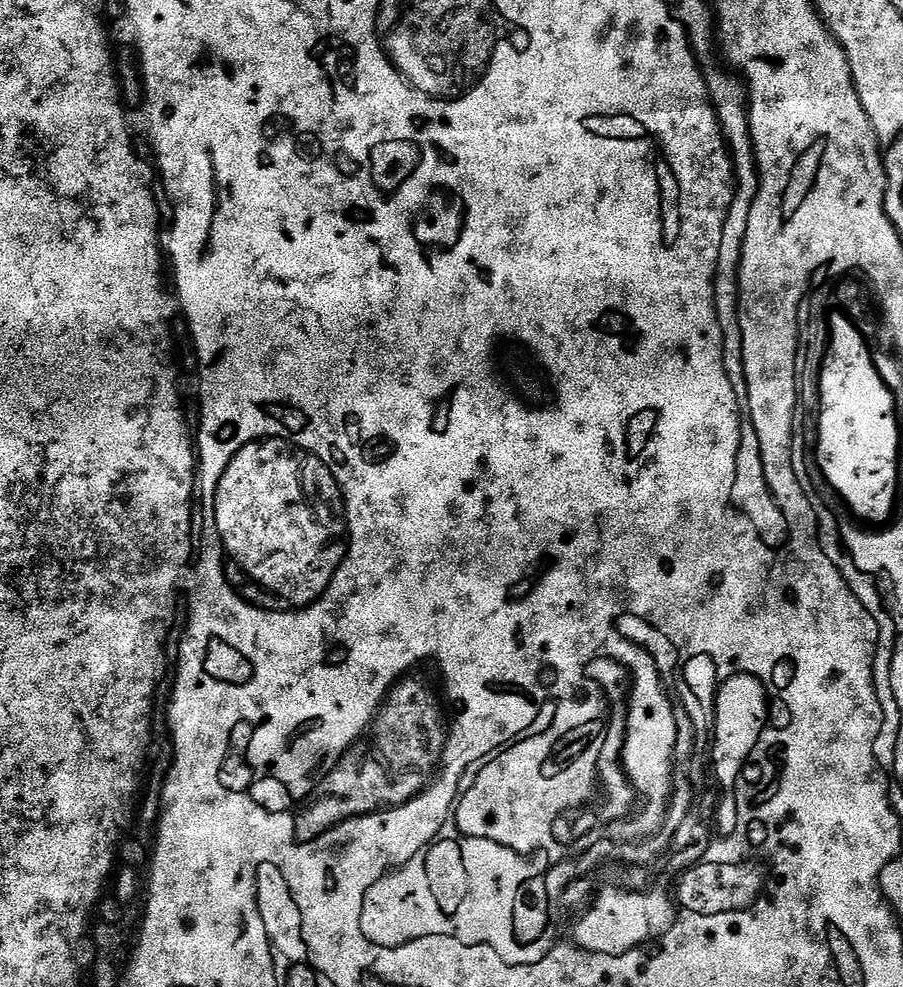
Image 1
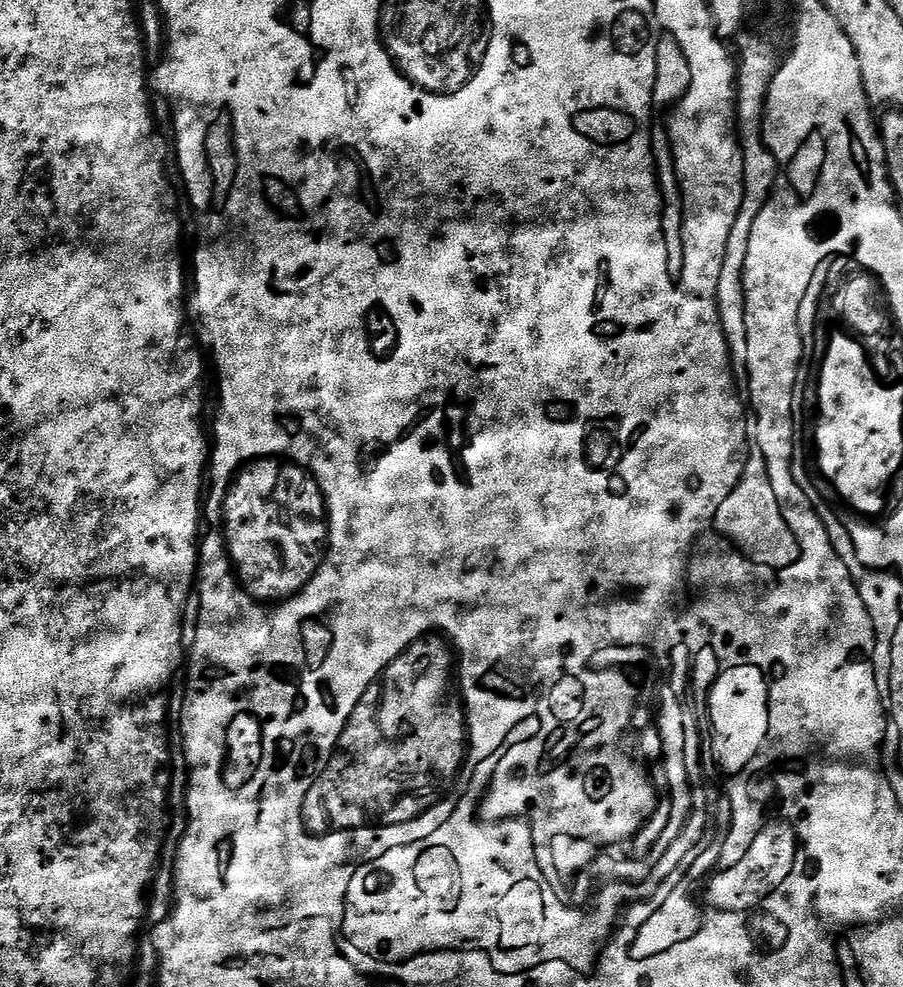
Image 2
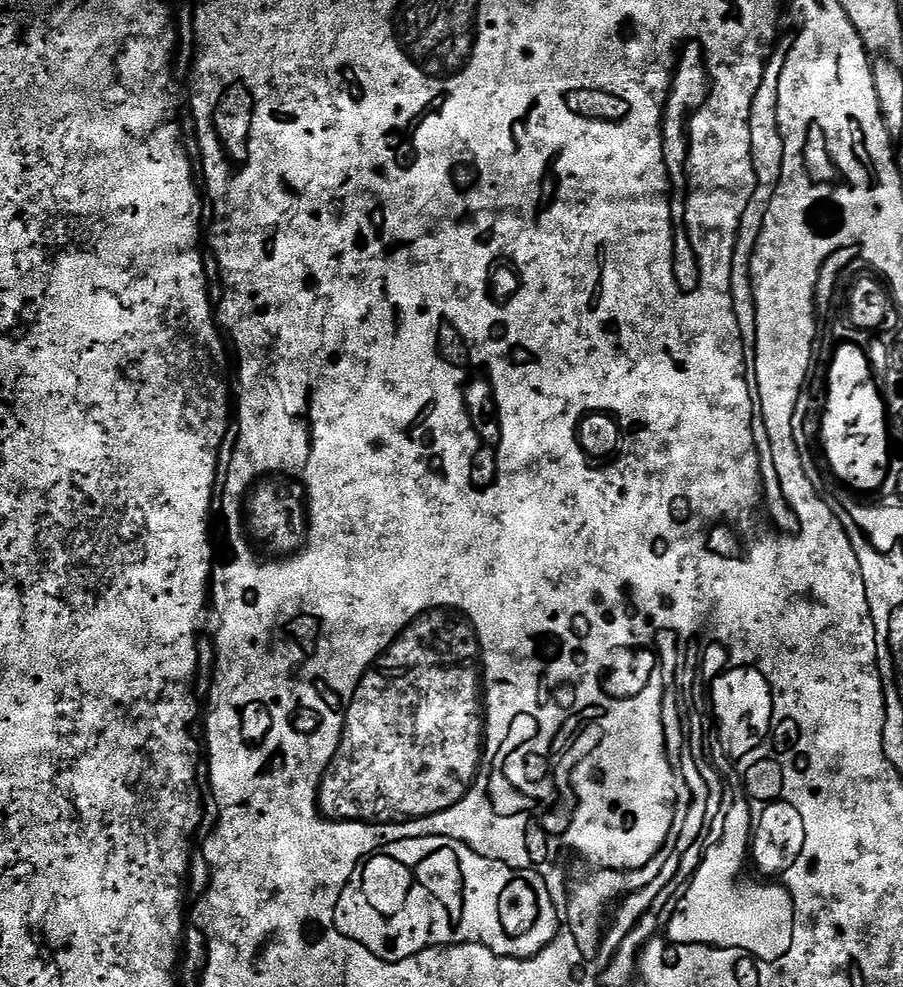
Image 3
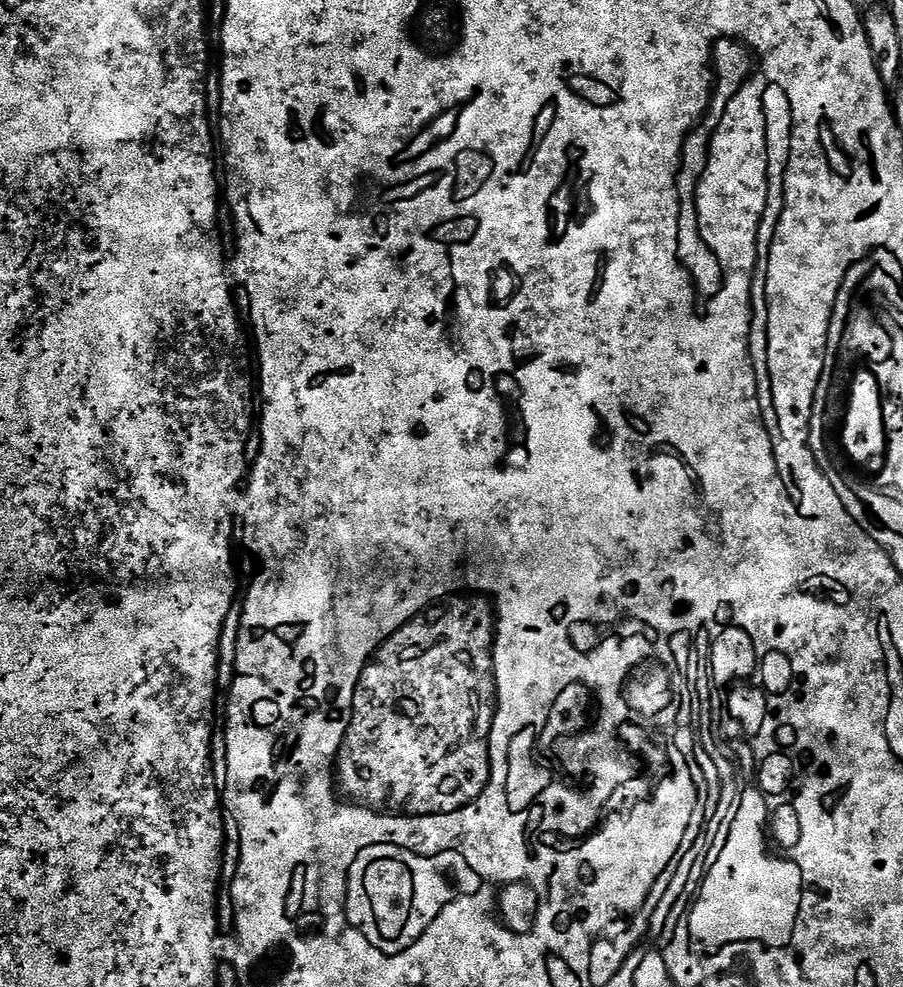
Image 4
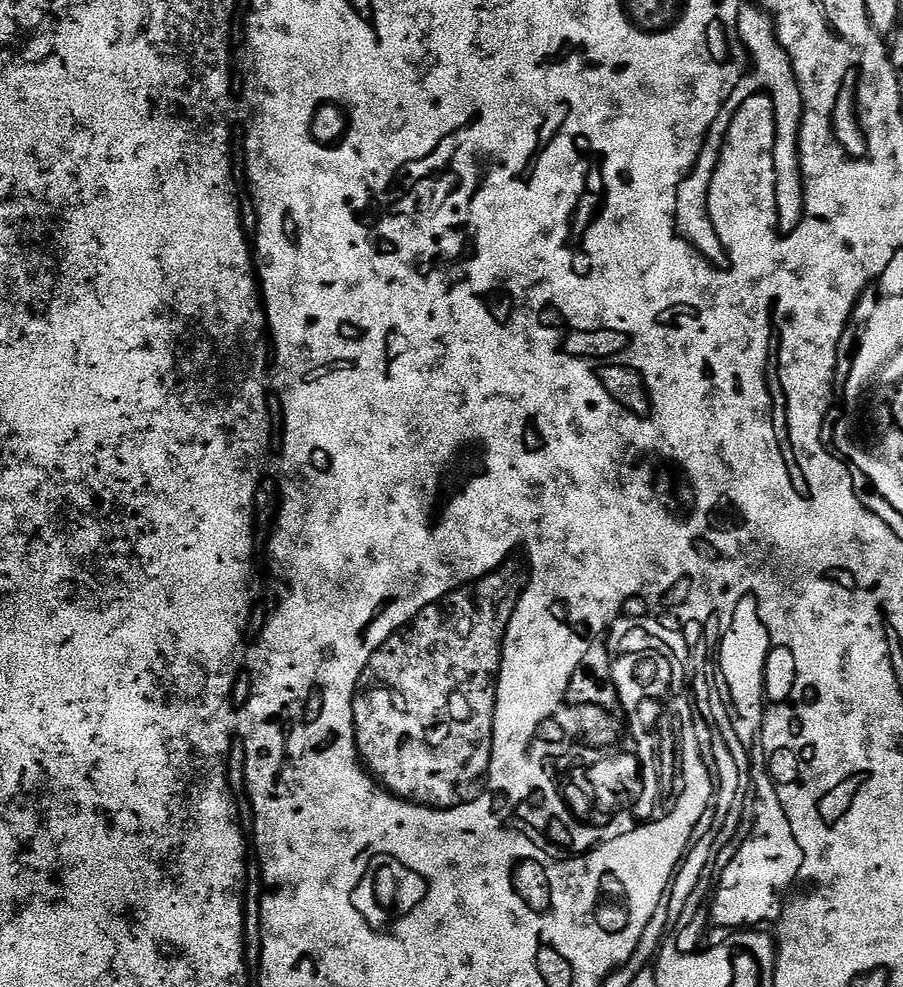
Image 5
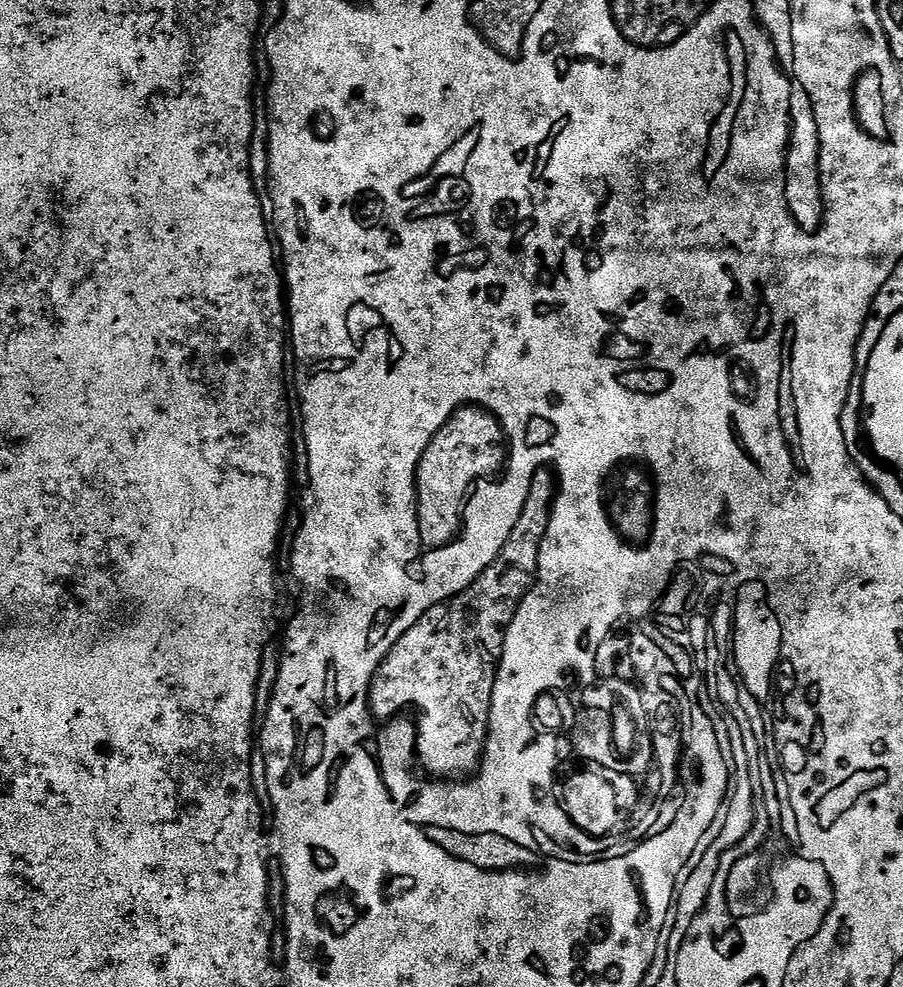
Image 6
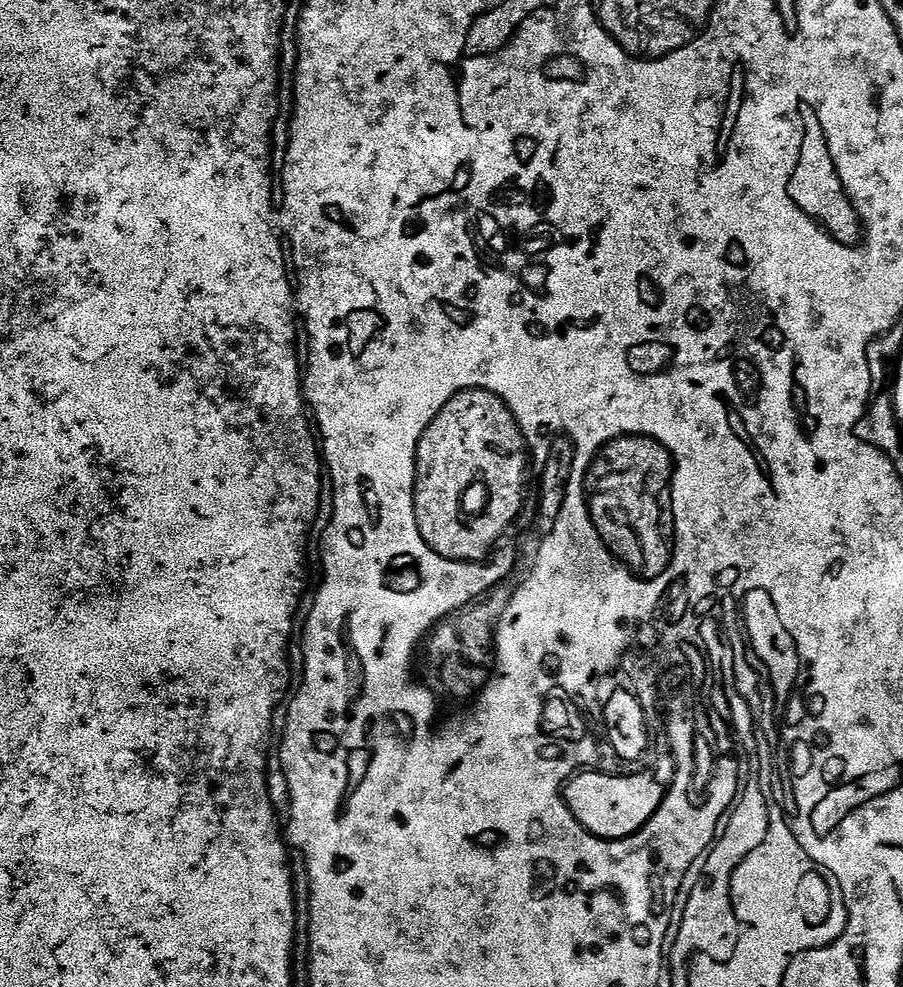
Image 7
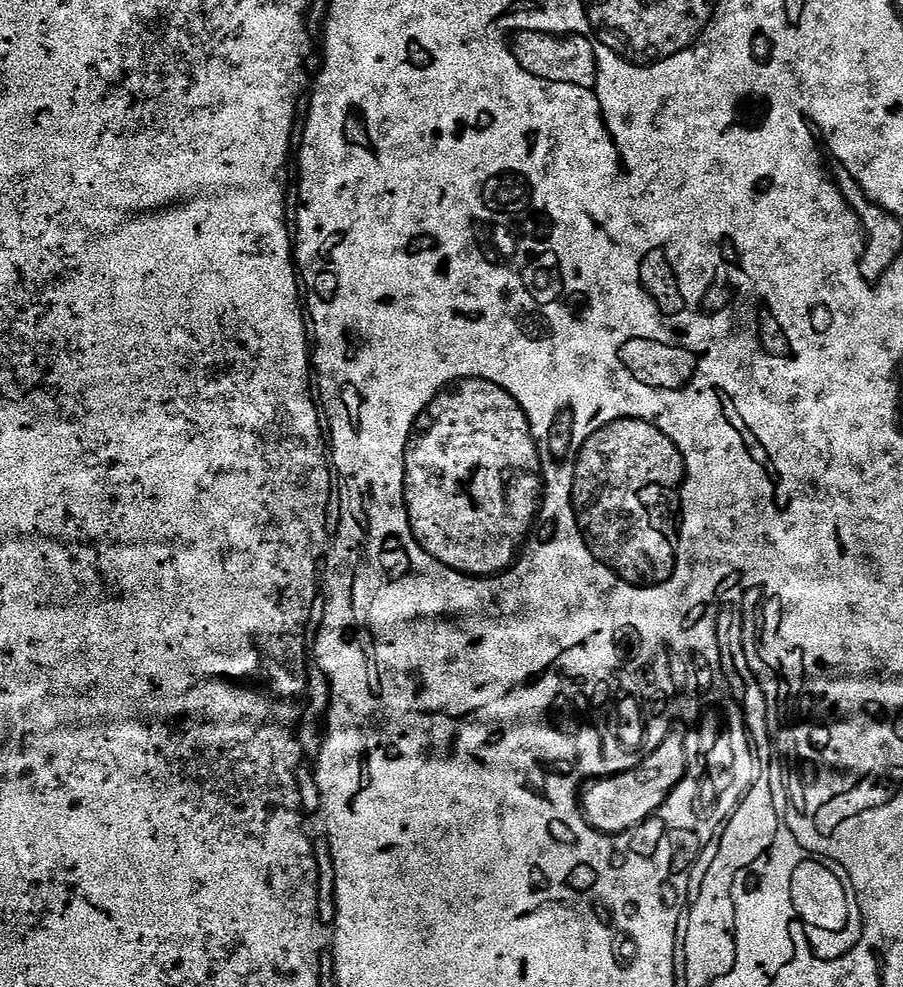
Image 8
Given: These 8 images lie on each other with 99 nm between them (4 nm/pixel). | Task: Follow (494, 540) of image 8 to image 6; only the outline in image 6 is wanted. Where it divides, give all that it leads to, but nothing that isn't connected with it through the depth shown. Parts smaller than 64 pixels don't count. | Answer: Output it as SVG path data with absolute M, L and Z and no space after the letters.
M486 410L460 412L436 436L436 444L426 448L416 471L416 521L425 549L437 548L456 532L456 512L460 512L460 496L464 496L468 480L480 472L492 472L496 464L500 464L500 428L488 420Z

